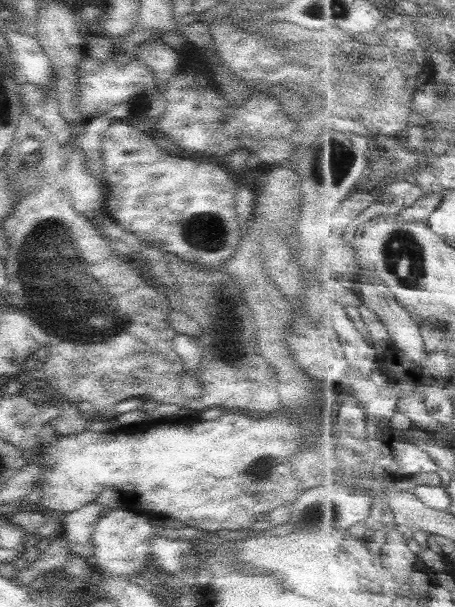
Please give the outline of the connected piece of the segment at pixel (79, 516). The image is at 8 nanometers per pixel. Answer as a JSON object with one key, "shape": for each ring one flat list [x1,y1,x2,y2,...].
{"shape":[[92,501,60,517,63,524,62,535,71,552,75,552,86,560,91,560,93,554,91,536,97,520,104,512,104,506]]}

